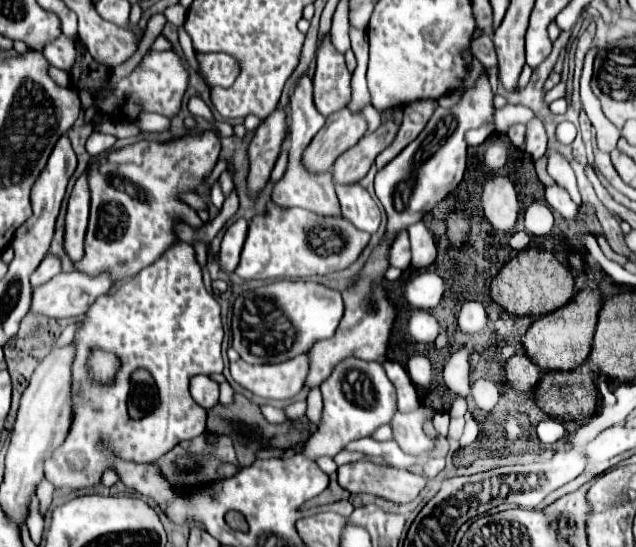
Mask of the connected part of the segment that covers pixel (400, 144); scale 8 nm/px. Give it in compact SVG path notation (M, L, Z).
M430 99L404 105L404 121L400 125L400 131L396 133L394 141L376 157L378 169L382 169L388 161L392 161L414 137L418 137L418 133L426 127L426 121L430 119L430 115L434 113L436 107L438 107L438 103L430 101Z

